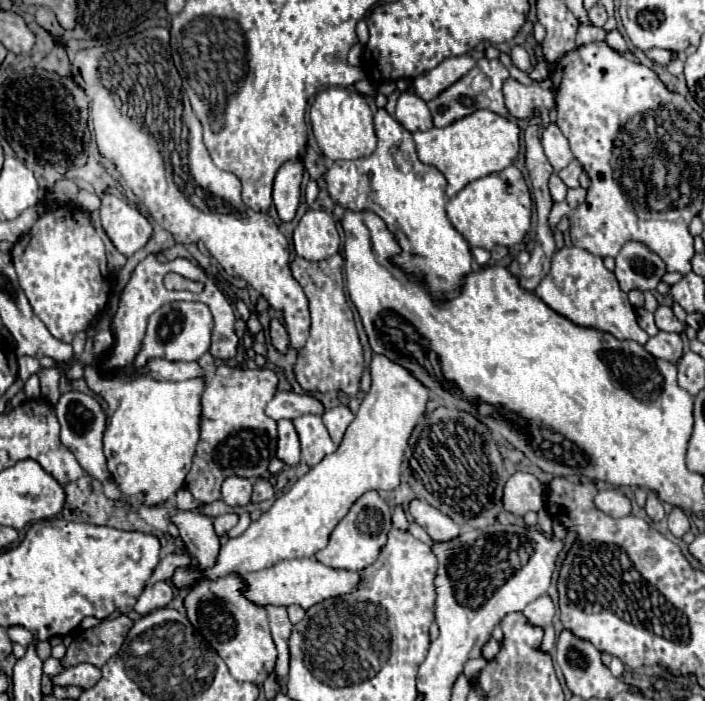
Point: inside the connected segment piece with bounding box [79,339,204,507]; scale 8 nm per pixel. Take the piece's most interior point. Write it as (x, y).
(153, 426)

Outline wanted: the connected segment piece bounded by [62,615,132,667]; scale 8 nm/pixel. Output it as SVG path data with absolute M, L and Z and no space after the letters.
M120 615L114 619L104 619L100 625L82 631L68 647L62 665L72 667L78 663L92 663L96 667L102 667L112 655L118 653L130 627L132 619Z

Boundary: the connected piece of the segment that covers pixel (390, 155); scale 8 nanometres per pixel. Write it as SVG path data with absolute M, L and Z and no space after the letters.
M386 109L376 111L374 129L378 137L376 151L364 159L334 161L326 171L328 191L346 209L368 209L382 217L402 247L402 253L392 261L404 271L424 277L434 295L454 297L472 269L472 255L470 245L446 217L446 179L436 167L428 167L418 159L412 133L390 117Z

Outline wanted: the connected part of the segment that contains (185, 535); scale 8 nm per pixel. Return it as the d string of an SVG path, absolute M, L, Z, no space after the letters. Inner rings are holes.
M172 509L166 515L166 519L170 523L176 523L184 549L198 559L200 569L212 567L216 563L216 557L220 551L220 539L214 533L214 525L210 517L198 511Z

